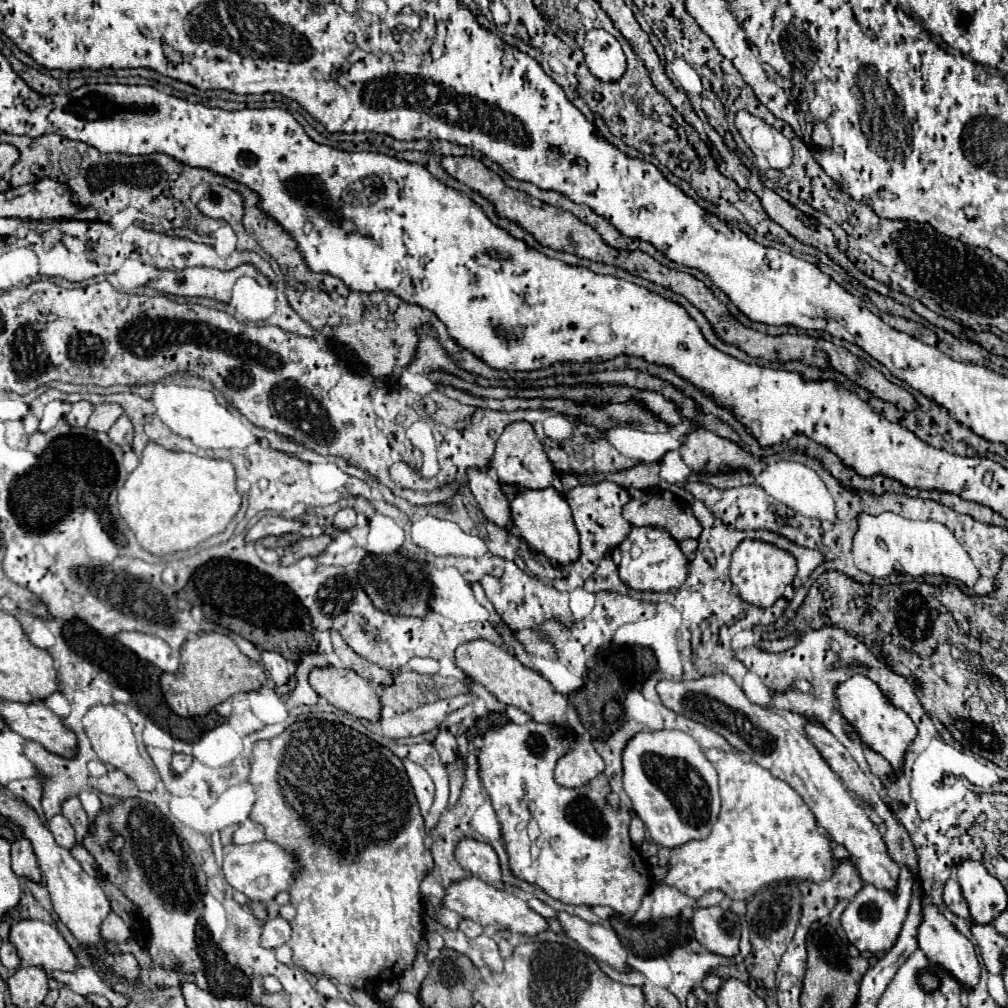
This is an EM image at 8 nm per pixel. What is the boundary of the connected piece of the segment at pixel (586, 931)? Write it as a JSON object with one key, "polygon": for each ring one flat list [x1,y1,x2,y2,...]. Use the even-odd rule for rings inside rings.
{"polygon":[[559,912,557,920,563,926,563,932,581,944,581,948,595,956,601,962,611,964,617,970,627,970,627,950,621,946,615,930,605,924,591,924,581,920,579,916,571,916,567,912]]}

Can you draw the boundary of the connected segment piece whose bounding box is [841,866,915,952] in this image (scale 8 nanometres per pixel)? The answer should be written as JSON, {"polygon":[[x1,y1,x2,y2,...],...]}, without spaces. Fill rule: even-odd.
{"polygon":[[901,866,901,876,899,876,899,886,897,892,885,892,875,888,873,884,865,884,855,898,849,902,841,916,841,924,845,928,845,934,849,942,859,950,859,952,885,952,893,946,893,940,897,940,901,932,901,924,907,916,909,902,911,902,911,892,913,892,915,876,909,868]]}

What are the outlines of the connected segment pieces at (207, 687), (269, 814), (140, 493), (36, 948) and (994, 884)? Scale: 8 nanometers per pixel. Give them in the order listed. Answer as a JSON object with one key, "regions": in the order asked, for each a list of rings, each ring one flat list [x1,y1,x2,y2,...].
{"regions":[[[203,632,195,640,187,640,181,646,181,664,175,674,163,672,161,674,161,690,169,704,169,708,183,716,203,716,227,696,235,692,249,692,261,688,265,682,265,670,243,656,237,644,221,634,221,632]],[[299,720,291,724,283,734,271,738,271,740,259,740,253,746,253,764,251,764,251,784,255,786,255,806,251,810,251,820,257,824,265,826,265,838,273,840,275,844,281,844,287,852,293,852,299,856,299,862,305,866,301,872,295,876,295,882,289,886,291,894,291,904,297,910,297,916,291,920,291,940,287,942,293,950,293,962,299,968,305,968,311,974,325,974,341,984,353,984,355,978,389,978,391,974,399,974,401,970,409,968,415,960,415,946,423,938,423,904,421,904,421,892,419,884,425,876,427,870,433,868,433,858,431,852,425,848,423,838,425,838,425,824,423,816,419,812,417,802,413,800,411,784,407,778,407,772,403,768,401,758,397,758,389,748,377,744,375,740,367,738,365,734,345,726,345,724,335,724,335,722,325,722,325,720]],[[155,442,145,446,139,466,119,490,119,512,123,520,135,532,137,542,155,556,189,550,221,534,239,508,241,494,235,488,235,468,229,460,175,452]],[[19,920,9,930,9,942,15,946,19,958,31,966,43,966,47,972,77,968,77,956,71,952,69,944,53,924,47,924,41,920]],[[963,860,957,864,957,878,963,896,969,904,971,918,979,924,993,922,997,912,1007,908,1007,894,1001,882,987,872,977,860]]]}

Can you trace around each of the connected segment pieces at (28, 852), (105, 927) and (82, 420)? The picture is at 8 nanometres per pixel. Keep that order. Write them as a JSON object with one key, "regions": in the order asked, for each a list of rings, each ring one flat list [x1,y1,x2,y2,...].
{"regions":[[[19,838,11,844,11,862,13,862,13,872,17,876,25,876,25,878,35,880,35,882,41,880,37,856,35,856,33,846,27,838]],[[111,912,101,924,101,936,105,936,105,940,109,940,109,942,121,944,121,942,127,942,129,938,133,938,133,932,129,930,129,926,123,922,121,916]],[[87,400,75,402,73,408,71,408,71,412,67,414,67,422,71,426,85,426,87,420,89,420,89,416,91,416,91,412,93,412,93,404,91,402,87,402]]]}

